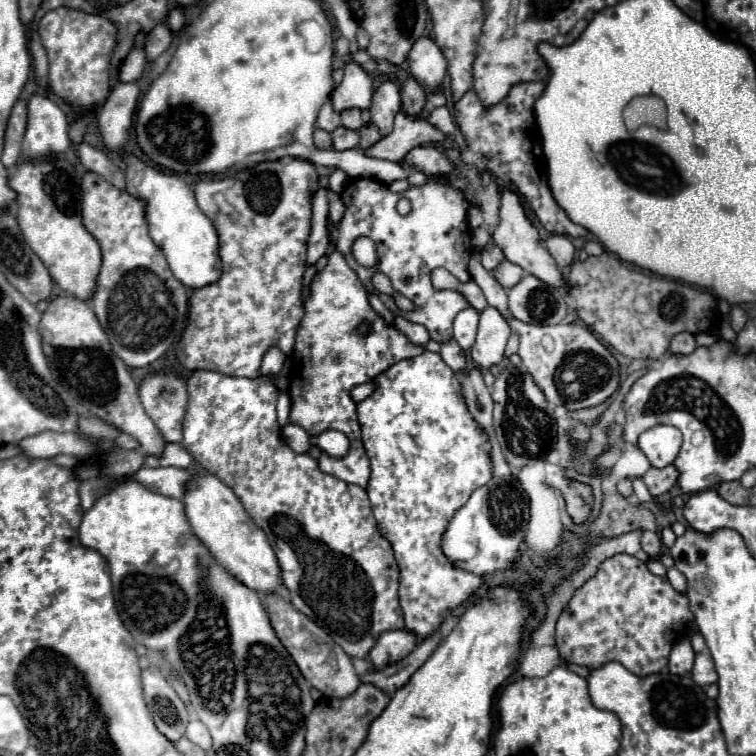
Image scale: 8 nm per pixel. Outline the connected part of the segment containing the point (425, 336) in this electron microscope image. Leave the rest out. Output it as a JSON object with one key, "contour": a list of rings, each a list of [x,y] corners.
{"contour":[[[395,317],[395,327],[405,333],[409,337],[409,341],[417,343],[417,345],[427,345],[429,343],[429,331],[423,327],[423,325],[417,325],[417,323],[411,323],[407,321],[405,317]]]}

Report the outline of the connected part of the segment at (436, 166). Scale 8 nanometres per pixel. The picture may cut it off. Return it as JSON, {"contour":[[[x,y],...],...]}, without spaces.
{"contour":[[[437,147],[413,148],[404,158],[408,165],[422,171],[425,175],[443,175],[443,171],[453,171],[453,163]]]}

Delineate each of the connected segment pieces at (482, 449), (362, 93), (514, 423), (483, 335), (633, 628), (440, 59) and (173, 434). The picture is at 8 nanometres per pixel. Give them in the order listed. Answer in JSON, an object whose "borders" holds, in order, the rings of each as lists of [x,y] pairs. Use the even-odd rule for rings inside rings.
{"borders":[[[[425,351],[423,355],[417,355],[413,359],[405,359],[405,361],[399,361],[397,365],[389,367],[385,373],[377,375],[375,377],[375,383],[377,383],[377,389],[373,395],[369,395],[367,399],[363,399],[361,403],[357,403],[357,415],[359,415],[359,423],[361,423],[361,431],[363,431],[363,445],[365,445],[365,451],[369,455],[369,461],[371,461],[371,479],[369,479],[369,485],[367,485],[367,495],[371,499],[371,509],[373,509],[373,515],[377,519],[377,525],[379,525],[379,531],[383,533],[383,537],[391,543],[393,551],[395,551],[395,559],[397,559],[397,565],[399,565],[399,571],[401,571],[401,577],[399,577],[399,603],[401,603],[401,609],[405,613],[405,629],[409,633],[413,633],[417,637],[417,643],[421,643],[423,639],[431,637],[441,625],[443,621],[453,613],[455,607],[459,607],[461,603],[465,603],[471,595],[475,595],[475,591],[483,585],[483,577],[481,575],[475,575],[475,573],[469,573],[465,569],[457,569],[443,553],[443,533],[447,531],[449,527],[449,521],[453,519],[453,515],[457,513],[457,509],[461,509],[461,505],[465,505],[465,501],[469,499],[469,495],[477,489],[477,487],[483,487],[491,477],[493,477],[493,461],[491,461],[491,441],[489,441],[489,435],[487,431],[471,417],[463,397],[461,397],[461,385],[453,373],[453,369],[441,359],[439,353],[431,353],[431,351]]],[[[351,61],[345,65],[345,75],[341,85],[333,91],[333,107],[335,111],[343,109],[369,109],[371,97],[375,91],[375,79],[367,73],[359,63]]],[[[515,365],[503,367],[499,377],[493,385],[493,431],[495,441],[499,443],[505,461],[517,471],[529,463],[529,459],[545,457],[551,451],[553,445],[553,419],[549,417],[547,399],[545,393],[539,389],[539,385],[533,381],[533,377],[527,371],[521,371]]],[[[491,305],[483,309],[479,315],[477,341],[471,347],[473,363],[479,369],[497,365],[503,359],[503,351],[505,351],[505,343],[509,335],[511,335],[509,321]]],[[[619,553],[605,559],[599,565],[597,573],[575,591],[573,599],[563,609],[557,621],[557,649],[565,661],[575,665],[597,669],[609,661],[617,661],[625,665],[631,673],[647,677],[667,667],[673,643],[689,629],[689,625],[693,625],[693,621],[695,617],[689,609],[689,599],[685,593],[675,591],[665,577],[651,575],[643,561]]],[[[419,37],[409,53],[409,71],[425,89],[437,89],[447,73],[447,59],[431,37]]],[[[161,371],[147,373],[138,390],[147,415],[153,419],[167,443],[179,443],[183,439],[181,427],[187,411],[187,387],[180,377]],[[172,388],[172,394],[164,397],[164,391]]]]}

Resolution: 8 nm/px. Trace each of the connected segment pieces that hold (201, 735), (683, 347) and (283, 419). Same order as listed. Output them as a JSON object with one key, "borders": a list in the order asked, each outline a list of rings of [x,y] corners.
{"borders":[[[[191,721],[191,723],[187,725],[185,735],[187,735],[195,745],[199,745],[199,747],[201,747],[201,749],[205,749],[205,751],[211,747],[209,731],[207,731],[207,727],[205,727],[205,725],[201,725],[201,721]]],[[[683,331],[683,333],[679,333],[679,335],[673,337],[673,341],[669,345],[669,351],[671,353],[691,353],[695,347],[697,347],[695,337],[691,333]]],[[[281,391],[279,399],[277,399],[277,417],[279,417],[279,425],[287,425],[289,423],[289,409],[291,409],[291,399],[289,393]]]]}

